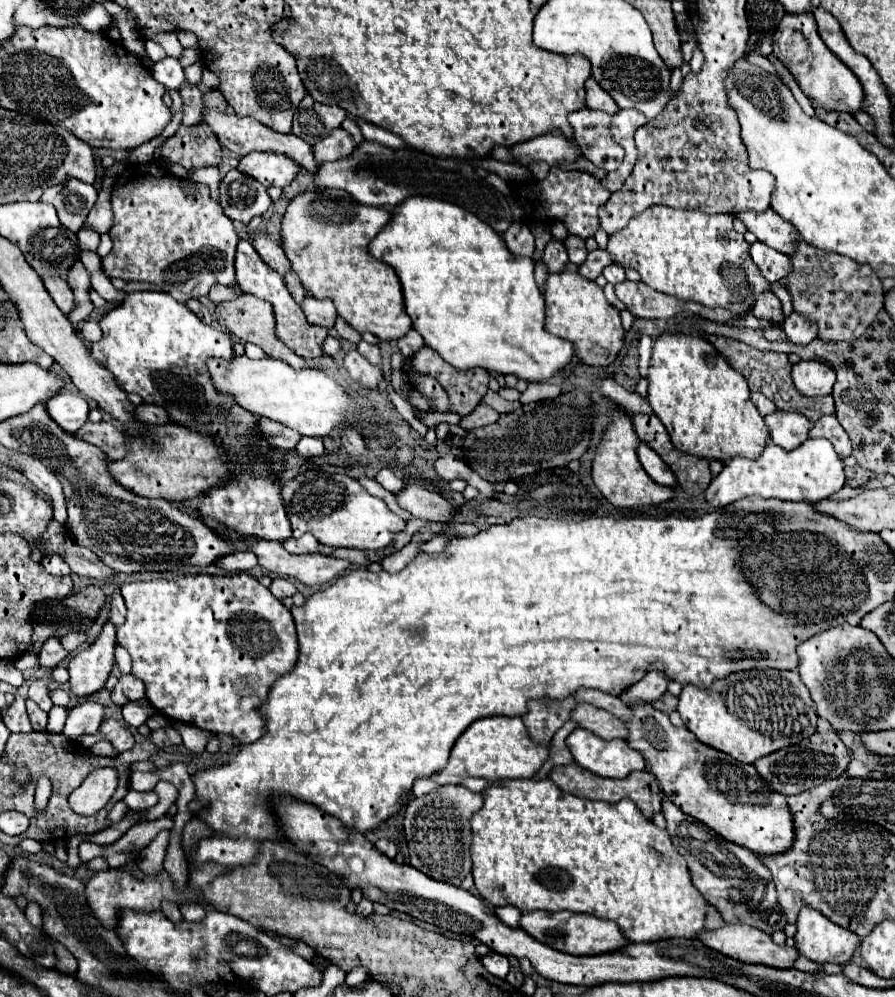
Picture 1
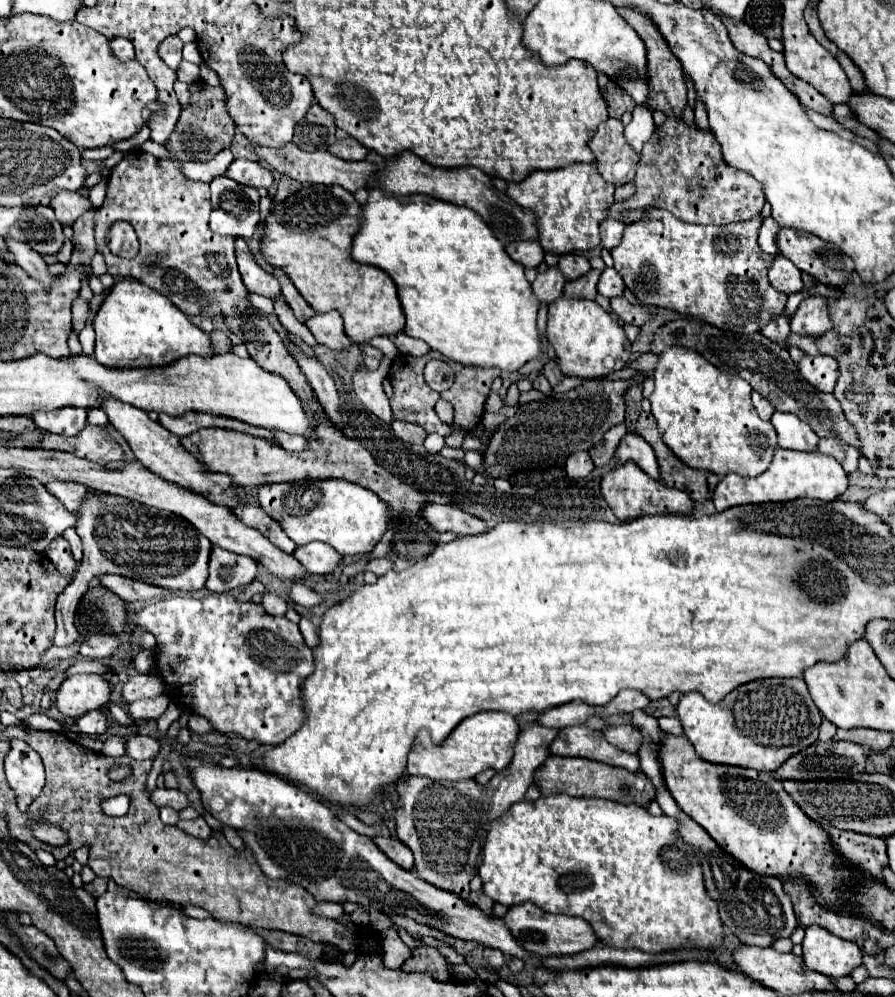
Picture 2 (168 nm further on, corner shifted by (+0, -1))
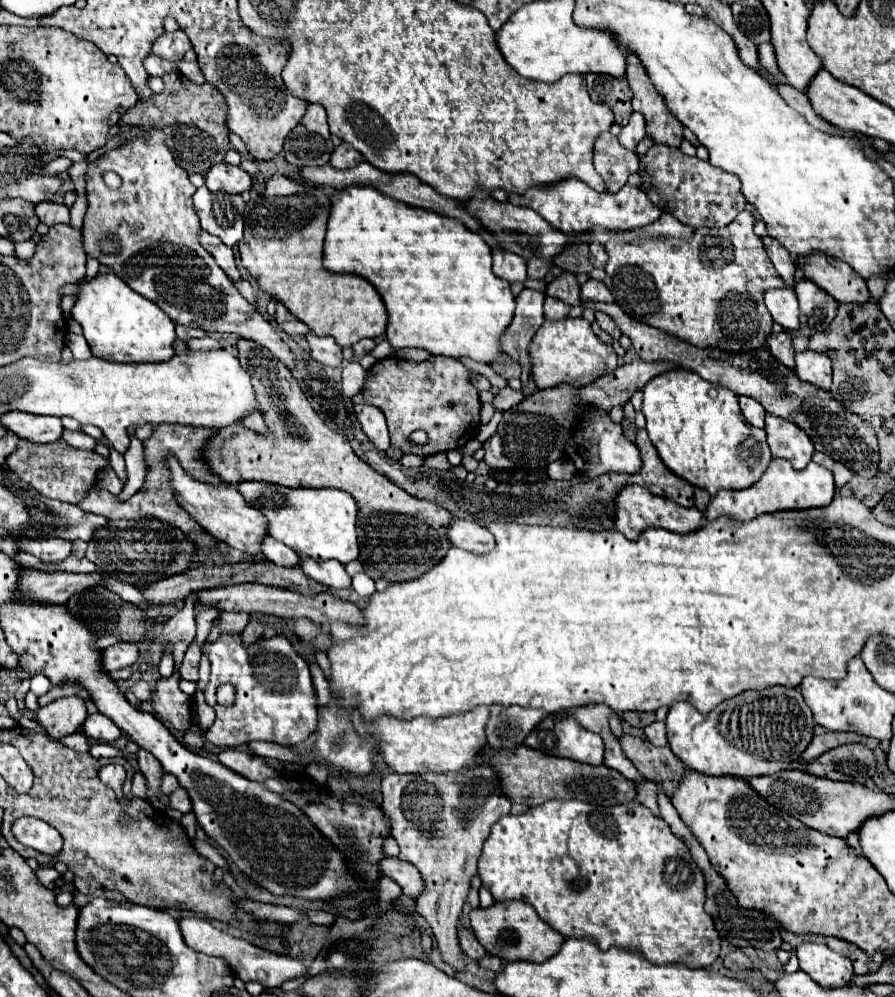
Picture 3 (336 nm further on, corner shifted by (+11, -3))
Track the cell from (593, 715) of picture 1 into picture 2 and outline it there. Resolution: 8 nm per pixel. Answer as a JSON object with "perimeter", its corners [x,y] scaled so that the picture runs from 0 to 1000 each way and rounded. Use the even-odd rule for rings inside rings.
{"perimeter":[[[703,726],[678,728],[672,732],[672,736],[676,738],[678,744],[683,744],[685,748],[701,752],[701,754],[712,754],[716,748],[716,734]]]}

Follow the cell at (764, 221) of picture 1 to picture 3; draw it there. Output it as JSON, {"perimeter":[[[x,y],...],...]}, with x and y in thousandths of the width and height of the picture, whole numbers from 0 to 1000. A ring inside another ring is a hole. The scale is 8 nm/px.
{"perimeter":[[[912,253],[912,255],[905,255],[903,263],[896,265],[894,269],[898,271],[903,281],[912,283],[936,303],[943,303],[943,305],[972,303],[968,281],[941,261]]]}

